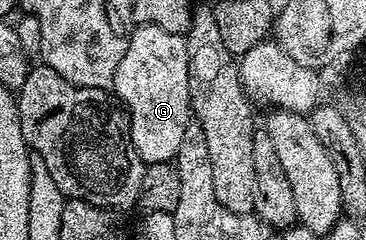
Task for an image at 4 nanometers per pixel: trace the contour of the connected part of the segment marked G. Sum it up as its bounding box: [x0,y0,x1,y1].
[114,26,192,165]

